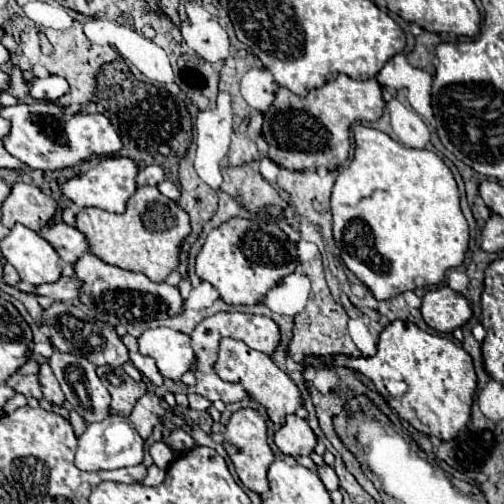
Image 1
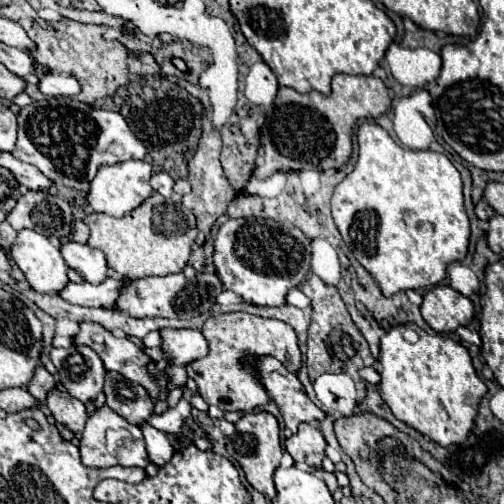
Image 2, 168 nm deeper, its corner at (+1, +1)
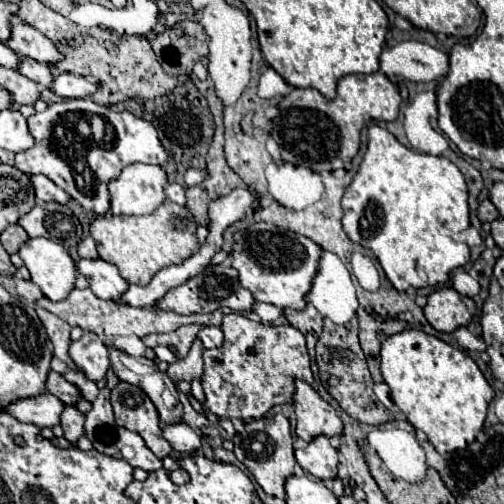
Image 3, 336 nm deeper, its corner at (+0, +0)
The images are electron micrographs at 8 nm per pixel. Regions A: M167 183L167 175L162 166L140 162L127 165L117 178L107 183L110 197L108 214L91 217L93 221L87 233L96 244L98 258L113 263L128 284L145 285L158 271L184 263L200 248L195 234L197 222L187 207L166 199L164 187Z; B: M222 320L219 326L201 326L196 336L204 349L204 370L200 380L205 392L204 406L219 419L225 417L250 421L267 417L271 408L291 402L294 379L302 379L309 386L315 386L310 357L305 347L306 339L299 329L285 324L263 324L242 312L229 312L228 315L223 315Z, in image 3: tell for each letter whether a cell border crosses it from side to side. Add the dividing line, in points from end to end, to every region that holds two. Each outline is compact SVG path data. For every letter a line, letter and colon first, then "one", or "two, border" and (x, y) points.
A: two, border (166, 200), (148, 214), (108, 214)
B: two, border (218, 326), (222, 332), (222, 342), (218, 346), (204, 350)

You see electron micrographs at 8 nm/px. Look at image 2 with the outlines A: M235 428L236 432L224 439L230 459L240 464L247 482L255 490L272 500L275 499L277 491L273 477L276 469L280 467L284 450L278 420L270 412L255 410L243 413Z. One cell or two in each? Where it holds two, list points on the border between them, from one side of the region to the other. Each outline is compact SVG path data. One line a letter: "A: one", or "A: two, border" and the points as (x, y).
A: one

